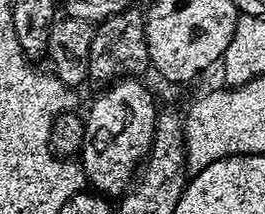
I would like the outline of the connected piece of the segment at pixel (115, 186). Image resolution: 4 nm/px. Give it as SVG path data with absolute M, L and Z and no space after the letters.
M137 78L119 79L103 87L91 101L90 112L84 115L80 162L87 184L95 192L111 197L131 186L140 164L149 155L160 107L154 104L153 93Z

